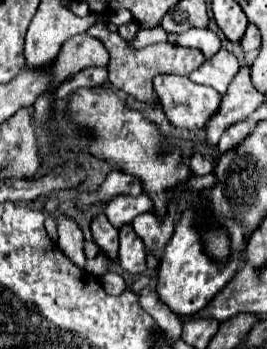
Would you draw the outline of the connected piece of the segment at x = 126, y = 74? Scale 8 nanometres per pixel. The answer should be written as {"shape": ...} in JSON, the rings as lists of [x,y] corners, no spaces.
{"shape":[[[97,16],[95,26],[91,26],[87,30],[87,34],[99,38],[107,46],[107,50],[111,54],[111,60],[107,64],[109,82],[115,88],[131,94],[133,98],[137,98],[141,102],[157,102],[157,98],[155,98],[157,94],[155,94],[153,82],[151,82],[155,74],[181,74],[181,76],[187,76],[205,60],[205,56],[199,50],[195,50],[195,48],[181,48],[181,46],[175,46],[171,42],[153,44],[153,46],[145,46],[141,50],[133,50],[117,32],[111,32],[105,22],[107,22],[105,16]]]}

